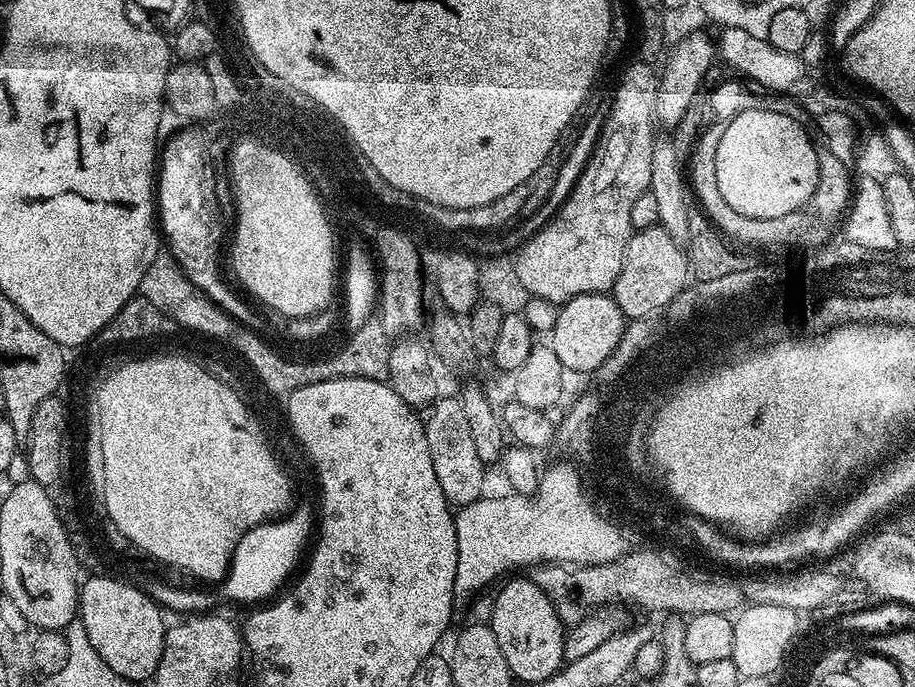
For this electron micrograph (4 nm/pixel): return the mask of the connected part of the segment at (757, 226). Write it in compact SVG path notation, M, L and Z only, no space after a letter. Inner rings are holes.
M712 122L712 125L700 136L700 141L696 144L696 149L692 152L692 157L686 160L686 180L690 185L690 192L696 196L699 207L703 209L705 215L715 224L717 231L723 233L729 241L737 240L740 244L749 244L752 248L780 248L787 240L802 240L802 218L796 212L786 214L782 218L746 218L746 214L738 214L722 198L722 190L718 190L718 178L716 177L716 155L718 154L718 142L724 133L724 124Z

